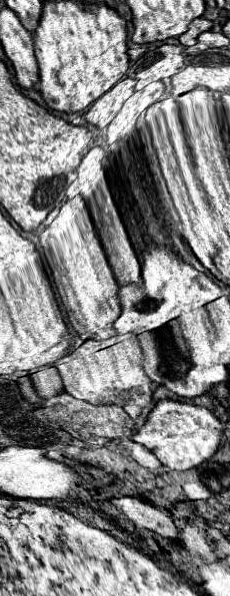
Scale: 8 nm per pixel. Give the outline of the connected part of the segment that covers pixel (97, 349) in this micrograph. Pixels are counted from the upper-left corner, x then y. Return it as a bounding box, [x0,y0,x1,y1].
[55,336,151,406]

